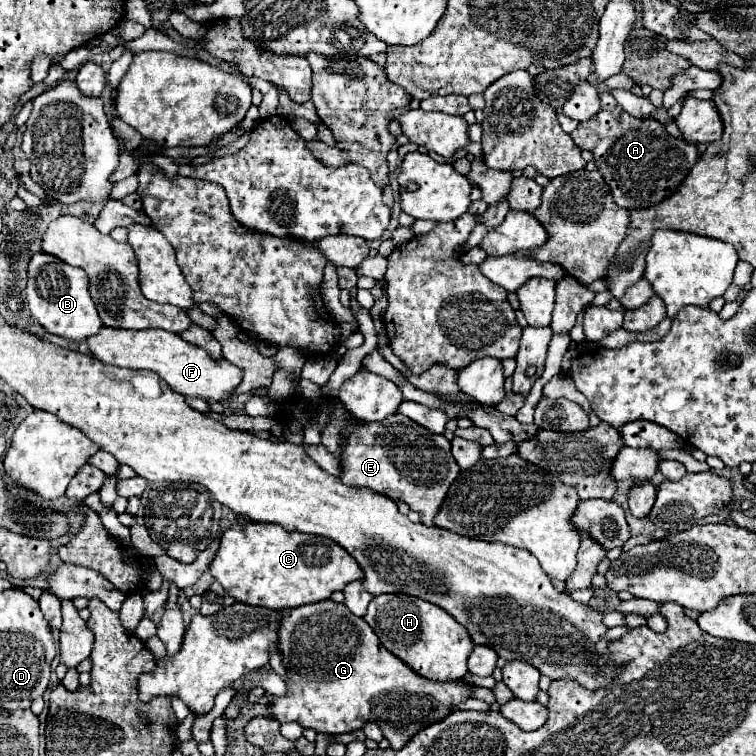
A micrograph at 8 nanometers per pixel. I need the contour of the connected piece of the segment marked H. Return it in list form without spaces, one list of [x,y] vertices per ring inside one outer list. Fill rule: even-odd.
[[[377,595],[367,607],[365,621],[371,625],[381,645],[399,657],[407,667],[431,681],[453,681],[467,673],[467,657],[475,645],[463,625],[429,601],[407,595]]]

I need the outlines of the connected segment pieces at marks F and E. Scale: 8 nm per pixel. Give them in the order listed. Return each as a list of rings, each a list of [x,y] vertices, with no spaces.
[[[101,327],[101,331],[87,339],[89,349],[95,359],[127,367],[127,369],[145,369],[157,373],[171,389],[185,397],[201,397],[201,399],[215,399],[215,401],[229,401],[235,395],[237,385],[243,379],[243,373],[239,367],[231,365],[225,359],[211,359],[211,355],[187,341],[183,341],[179,335],[161,331],[161,329],[149,329],[149,331],[127,331],[127,329],[107,329]]]
[[[389,415],[381,423],[363,423],[351,433],[341,453],[341,481],[351,487],[371,489],[393,501],[405,501],[421,515],[421,523],[435,525],[435,513],[459,475],[459,465],[451,455],[451,443],[403,415]]]

